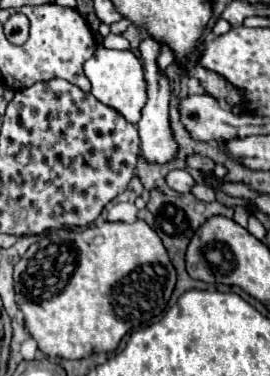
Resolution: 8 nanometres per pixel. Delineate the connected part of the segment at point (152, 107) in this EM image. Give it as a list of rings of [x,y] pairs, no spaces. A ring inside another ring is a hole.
[[[149,34],[141,36],[139,42],[139,52],[141,52],[141,62],[143,62],[143,72],[145,72],[145,82],[147,82],[147,102],[141,110],[141,120],[137,122],[139,138],[141,138],[141,152],[149,162],[165,164],[171,162],[177,154],[177,144],[173,140],[171,128],[169,128],[169,102],[171,102],[171,86],[169,78],[159,70],[157,66],[157,56],[159,56],[161,44]]]

